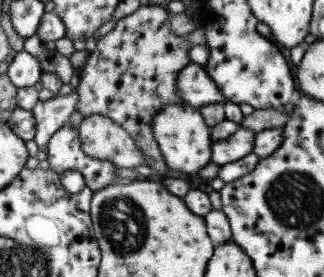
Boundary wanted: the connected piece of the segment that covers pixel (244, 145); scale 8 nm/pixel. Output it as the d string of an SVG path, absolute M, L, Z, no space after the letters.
M239 125L238 128L225 139L211 141L209 146L209 161L223 166L245 157L251 152L254 141L254 131Z

